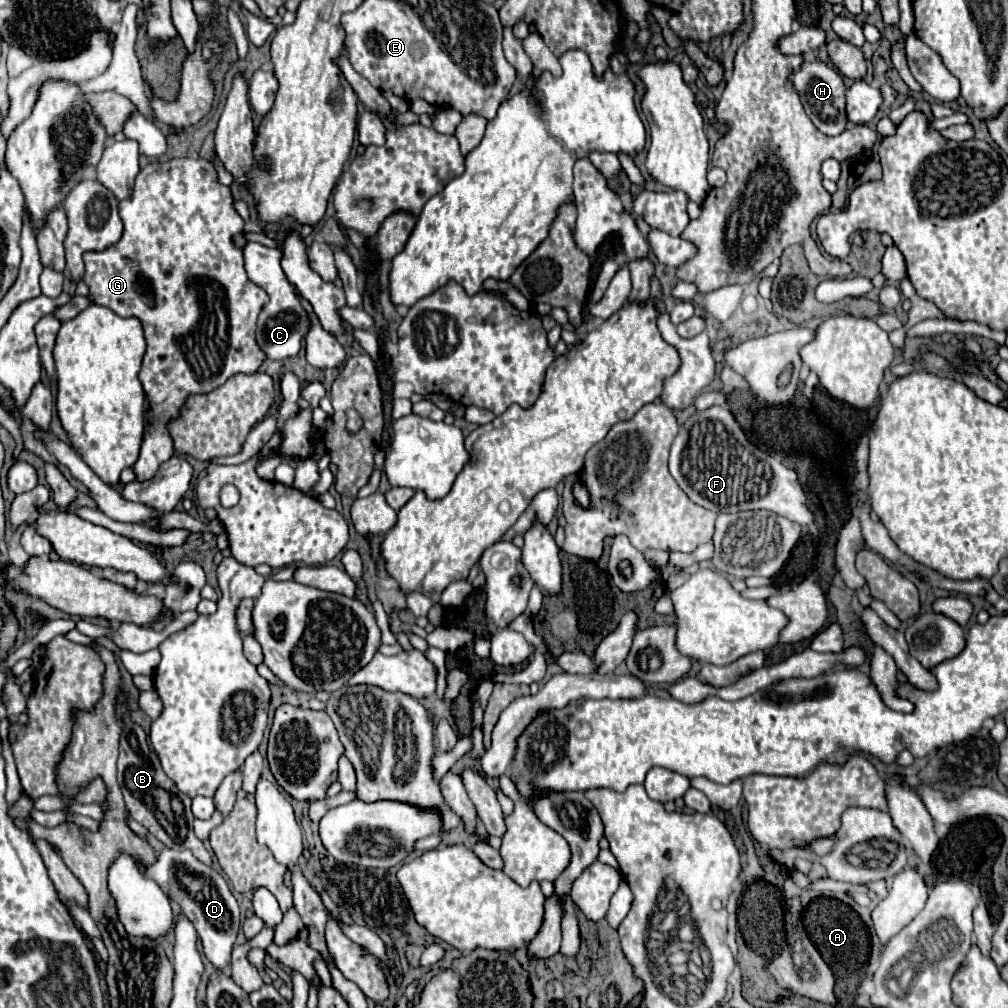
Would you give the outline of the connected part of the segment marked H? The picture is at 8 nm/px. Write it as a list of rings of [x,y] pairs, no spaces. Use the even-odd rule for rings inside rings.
[[[803,62],[799,72],[791,76],[795,90],[801,96],[805,112],[813,120],[813,124],[827,136],[837,136],[847,128],[847,114],[845,114],[845,86],[837,70],[829,68],[823,62]]]

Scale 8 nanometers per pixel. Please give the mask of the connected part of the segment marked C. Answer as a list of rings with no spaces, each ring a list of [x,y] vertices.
[[[247,242],[245,250],[245,268],[249,274],[249,280],[255,282],[257,286],[261,286],[267,296],[269,302],[265,304],[265,308],[259,314],[259,322],[257,322],[257,344],[259,348],[265,352],[265,356],[269,360],[283,360],[289,356],[297,356],[301,350],[301,342],[305,340],[311,320],[307,316],[307,312],[303,310],[297,294],[293,292],[293,286],[289,284],[289,280],[285,280],[285,274],[281,270],[281,258],[283,252],[279,248],[267,248],[263,244],[255,244],[255,242]]]

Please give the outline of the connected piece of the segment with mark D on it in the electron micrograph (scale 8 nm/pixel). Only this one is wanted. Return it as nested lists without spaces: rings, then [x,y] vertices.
[[[165,848],[153,866],[143,868],[137,864],[137,868],[147,878],[155,880],[159,888],[181,906],[181,912],[193,922],[203,942],[203,952],[207,960],[215,968],[221,968],[221,970],[231,968],[231,948],[239,932],[239,906],[227,882],[211,866],[199,862],[189,850],[175,852],[171,848]]]

